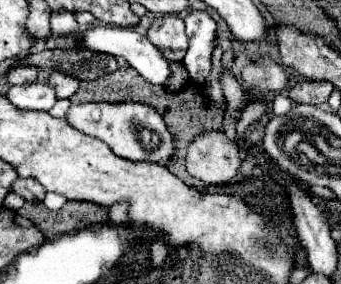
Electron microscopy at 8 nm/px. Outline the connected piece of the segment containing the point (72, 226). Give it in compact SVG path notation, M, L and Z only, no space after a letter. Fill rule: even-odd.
M27 201L17 213L35 223L47 239L107 223L105 207L95 207L93 203L83 201L67 201L65 207L59 211L49 211L43 203Z

